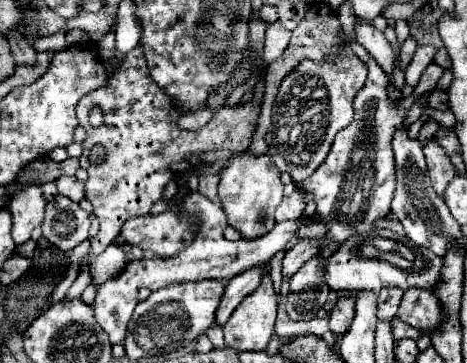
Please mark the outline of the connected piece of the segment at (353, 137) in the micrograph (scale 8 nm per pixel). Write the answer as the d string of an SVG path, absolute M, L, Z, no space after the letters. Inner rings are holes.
M374 57L368 59L368 79L364 87L354 97L354 121L338 131L326 161L310 175L306 181L300 181L296 187L304 193L314 195L316 203L316 219L326 225L326 233L322 237L304 237L286 251L282 261L282 273L294 275L302 263L310 261L310 257L320 255L322 241L346 241L352 235L364 235L376 229L376 221L388 217L390 203L394 199L396 189L396 167L394 167L394 151L392 137L394 129L404 121L408 109L414 105L416 97L408 97L402 105L390 103L390 95L386 95L386 73L378 69ZM360 149L360 159L354 159L354 151Z

